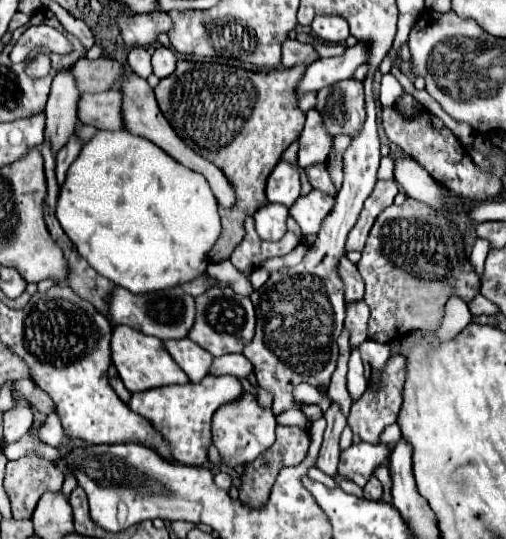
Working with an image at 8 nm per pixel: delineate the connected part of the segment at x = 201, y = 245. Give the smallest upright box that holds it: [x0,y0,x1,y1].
[56,131,222,293]

